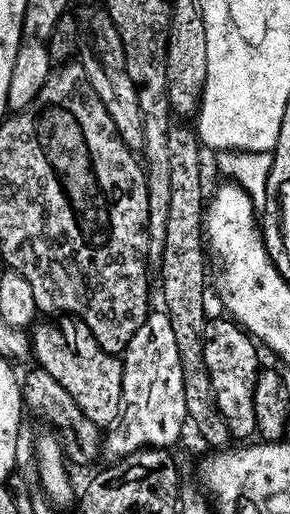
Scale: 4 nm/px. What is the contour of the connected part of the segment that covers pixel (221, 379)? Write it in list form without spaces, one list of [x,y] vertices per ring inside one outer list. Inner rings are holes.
[[[209,319],[204,326],[204,357],[206,370],[210,372],[210,386],[214,388],[214,398],[226,426],[237,441],[244,442],[256,436],[254,418],[254,382],[262,363],[256,357],[257,341],[253,340],[235,320]]]

